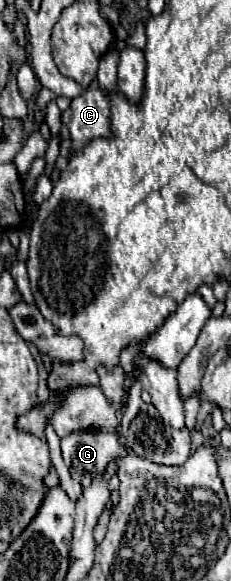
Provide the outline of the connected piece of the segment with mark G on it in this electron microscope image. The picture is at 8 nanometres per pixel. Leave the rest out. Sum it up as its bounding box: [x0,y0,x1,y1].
[61,432,121,488]

